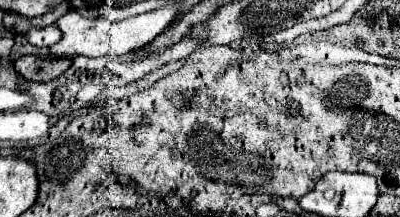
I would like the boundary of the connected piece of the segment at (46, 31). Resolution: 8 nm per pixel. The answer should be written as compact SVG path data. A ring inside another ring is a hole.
M47 25L41 29L31 29L27 33L23 33L23 37L37 47L49 47L53 43L57 43L61 39L61 31L55 25Z

